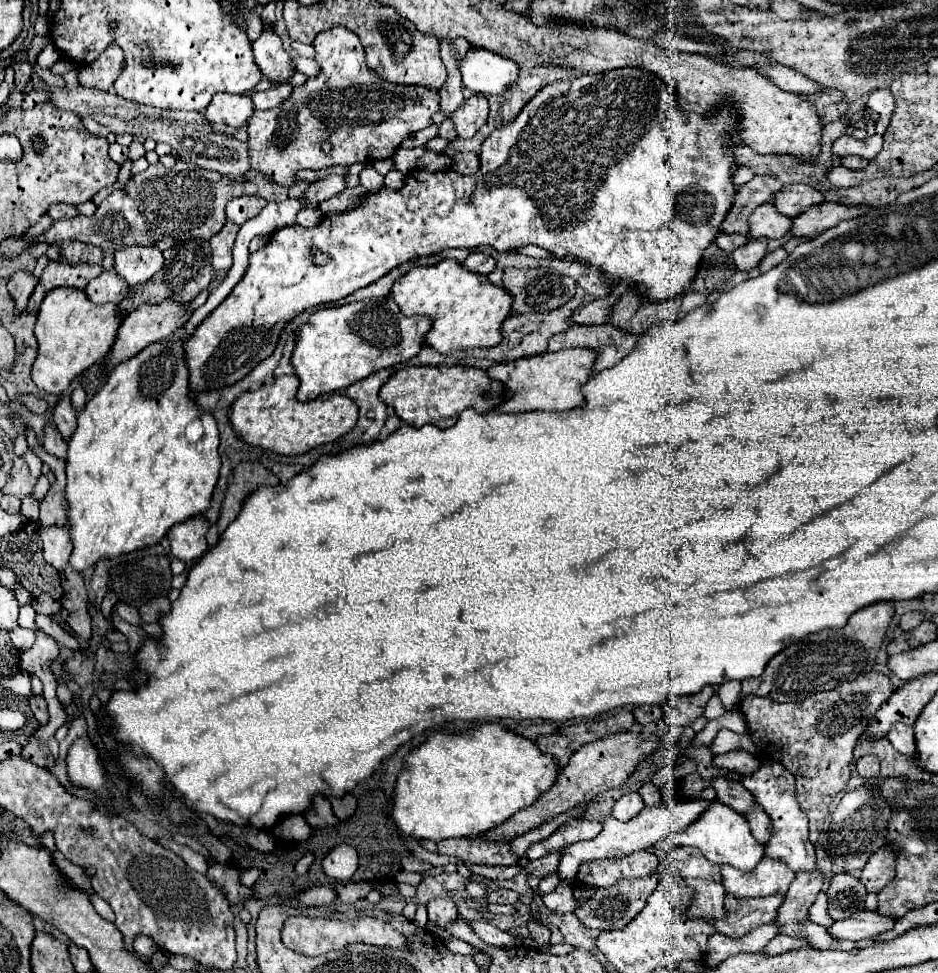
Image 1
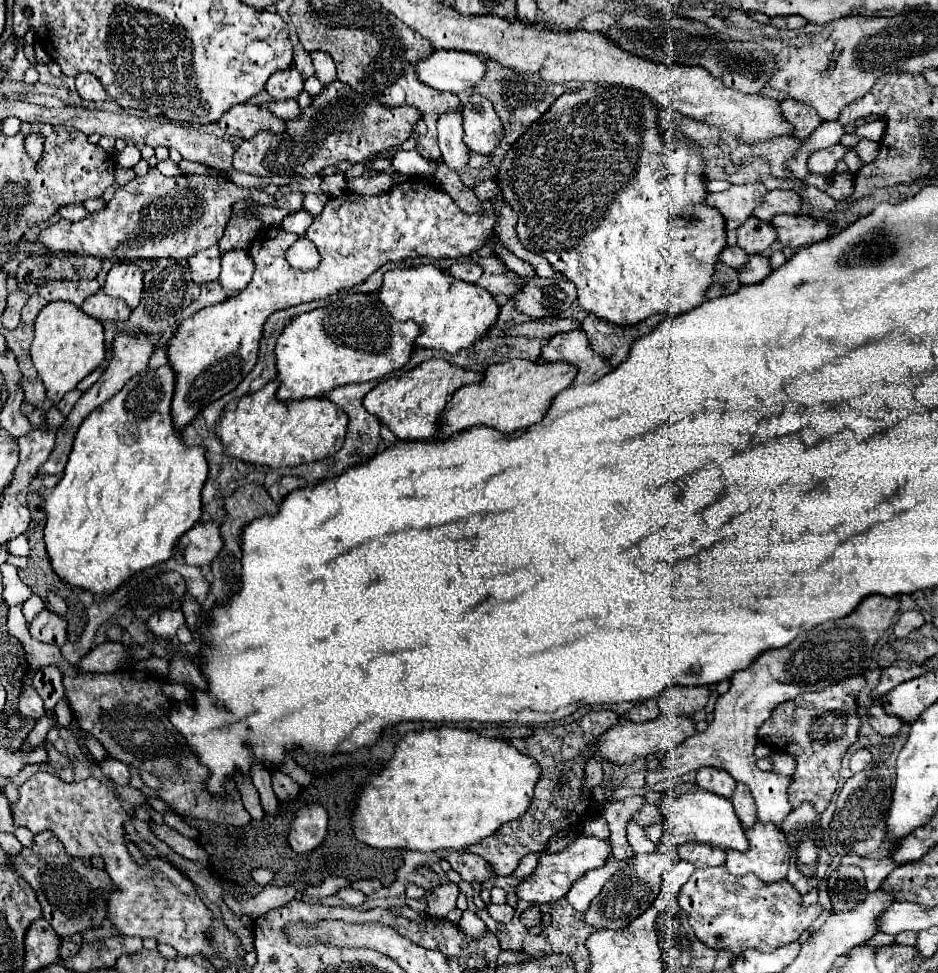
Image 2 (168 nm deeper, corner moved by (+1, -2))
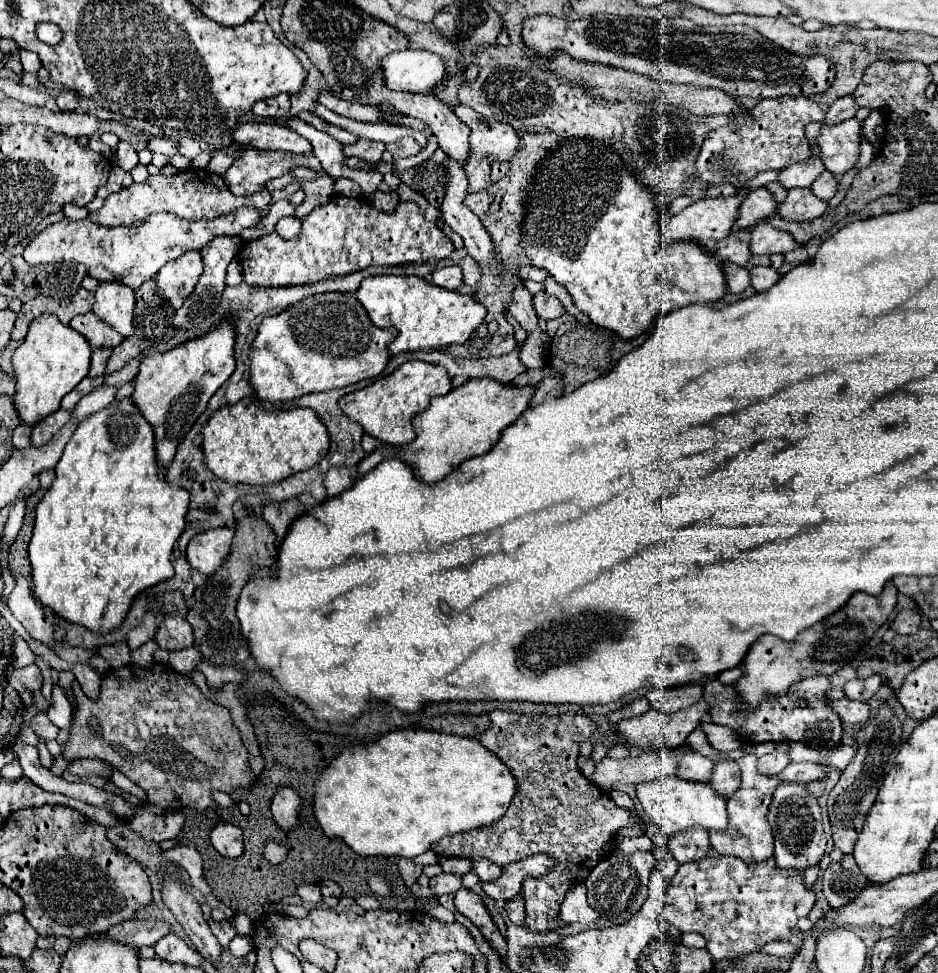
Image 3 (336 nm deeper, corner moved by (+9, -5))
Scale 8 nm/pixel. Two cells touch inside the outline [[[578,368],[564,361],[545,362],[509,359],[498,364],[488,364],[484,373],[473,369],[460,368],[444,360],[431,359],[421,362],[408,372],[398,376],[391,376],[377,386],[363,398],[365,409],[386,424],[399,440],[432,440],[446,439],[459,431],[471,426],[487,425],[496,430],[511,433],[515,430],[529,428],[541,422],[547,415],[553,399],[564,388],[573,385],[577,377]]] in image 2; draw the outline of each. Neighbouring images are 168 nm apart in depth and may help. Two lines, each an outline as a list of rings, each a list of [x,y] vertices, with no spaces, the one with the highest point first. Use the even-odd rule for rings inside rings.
[[[509,359],[488,364],[482,382],[461,387],[452,396],[441,416],[436,439],[446,439],[471,426],[487,425],[511,433],[541,422],[547,415],[553,399],[564,388],[573,385],[578,368],[564,361],[545,362]]]
[[[431,359],[421,362],[408,372],[391,376],[363,398],[365,409],[386,424],[399,440],[432,440],[440,428],[440,421],[452,396],[463,386],[482,382],[484,373],[460,368],[444,360]]]

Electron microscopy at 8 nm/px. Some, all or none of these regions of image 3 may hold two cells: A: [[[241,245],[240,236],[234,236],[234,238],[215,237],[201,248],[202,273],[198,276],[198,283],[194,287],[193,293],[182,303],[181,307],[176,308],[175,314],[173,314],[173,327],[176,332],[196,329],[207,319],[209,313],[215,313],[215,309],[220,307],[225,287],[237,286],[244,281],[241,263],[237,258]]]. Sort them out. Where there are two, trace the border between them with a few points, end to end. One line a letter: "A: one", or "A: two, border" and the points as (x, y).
A: two, border (236, 257), (226, 267), (226, 285)

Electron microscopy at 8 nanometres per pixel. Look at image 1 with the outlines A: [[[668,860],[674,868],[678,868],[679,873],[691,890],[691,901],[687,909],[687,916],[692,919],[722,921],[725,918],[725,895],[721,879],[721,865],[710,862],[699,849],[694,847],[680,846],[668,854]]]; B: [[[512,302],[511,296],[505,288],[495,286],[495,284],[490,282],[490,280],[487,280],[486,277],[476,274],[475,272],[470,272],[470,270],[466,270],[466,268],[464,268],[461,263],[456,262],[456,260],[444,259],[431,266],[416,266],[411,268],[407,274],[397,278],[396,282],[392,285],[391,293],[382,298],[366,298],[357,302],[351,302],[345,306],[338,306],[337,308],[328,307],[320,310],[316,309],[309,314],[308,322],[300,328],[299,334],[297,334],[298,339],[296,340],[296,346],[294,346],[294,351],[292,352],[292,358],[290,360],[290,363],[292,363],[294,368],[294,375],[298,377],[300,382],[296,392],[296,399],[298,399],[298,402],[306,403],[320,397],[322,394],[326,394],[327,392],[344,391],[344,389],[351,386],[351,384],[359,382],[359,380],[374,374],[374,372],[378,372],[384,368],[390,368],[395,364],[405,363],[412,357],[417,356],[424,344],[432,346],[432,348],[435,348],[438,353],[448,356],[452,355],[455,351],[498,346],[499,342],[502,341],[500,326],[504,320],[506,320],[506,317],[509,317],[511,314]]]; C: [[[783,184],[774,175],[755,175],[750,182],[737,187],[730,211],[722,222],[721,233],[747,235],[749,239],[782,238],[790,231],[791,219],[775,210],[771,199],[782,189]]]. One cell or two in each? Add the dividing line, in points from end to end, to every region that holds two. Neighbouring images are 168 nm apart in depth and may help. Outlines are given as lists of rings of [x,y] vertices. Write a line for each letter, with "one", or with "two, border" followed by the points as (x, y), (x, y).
A: one
B: two, border (390, 294), (401, 314), (419, 314), (429, 318), (431, 327), (423, 338), (425, 343)
C: two, border (770, 202), (765, 201), (761, 203), (747, 218), (747, 234)

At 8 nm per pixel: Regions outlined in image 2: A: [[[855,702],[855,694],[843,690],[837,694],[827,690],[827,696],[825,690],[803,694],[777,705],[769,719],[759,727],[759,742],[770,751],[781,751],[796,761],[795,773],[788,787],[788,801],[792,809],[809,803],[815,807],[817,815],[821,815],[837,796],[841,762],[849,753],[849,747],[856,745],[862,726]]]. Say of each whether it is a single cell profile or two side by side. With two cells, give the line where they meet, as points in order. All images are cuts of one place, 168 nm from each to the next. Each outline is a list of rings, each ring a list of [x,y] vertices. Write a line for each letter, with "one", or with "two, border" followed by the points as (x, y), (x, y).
A: one

